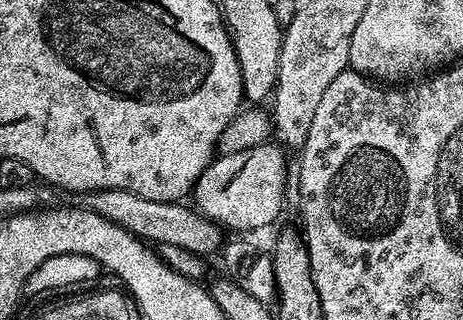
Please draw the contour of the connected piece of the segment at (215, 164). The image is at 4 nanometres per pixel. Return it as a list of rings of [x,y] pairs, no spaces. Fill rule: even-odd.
[[[269,140],[250,148],[244,154],[220,154],[213,157],[208,169],[198,176],[190,195],[195,209],[221,228],[229,226],[232,232],[252,232],[268,226],[284,206],[284,184],[288,180],[288,162],[285,151]]]

